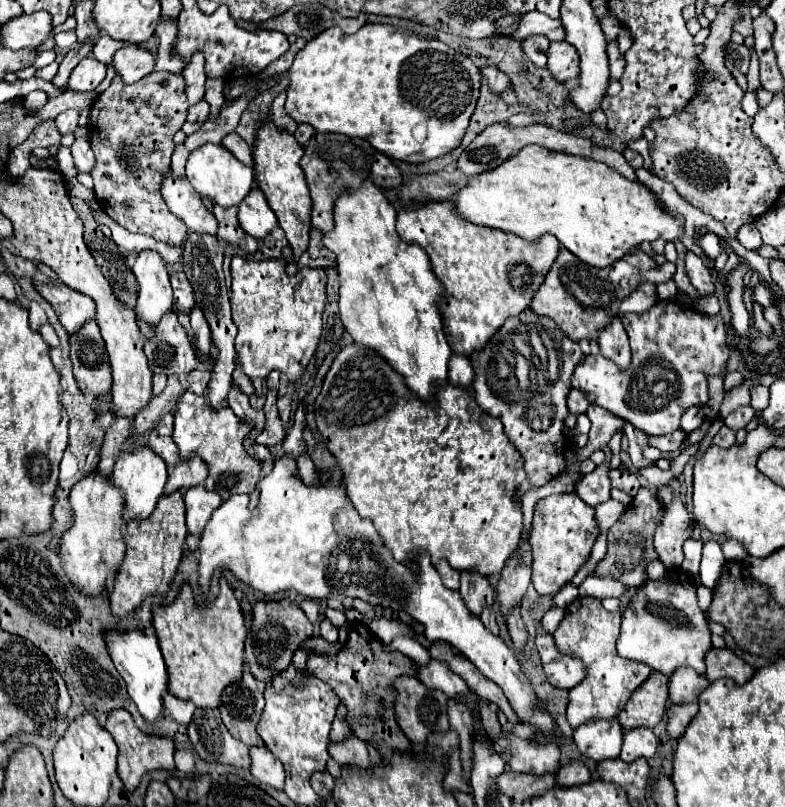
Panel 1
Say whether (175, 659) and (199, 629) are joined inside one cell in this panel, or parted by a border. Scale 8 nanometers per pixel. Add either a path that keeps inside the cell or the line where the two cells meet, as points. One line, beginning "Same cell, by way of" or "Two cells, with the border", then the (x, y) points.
Same cell, by way of (182, 649)

